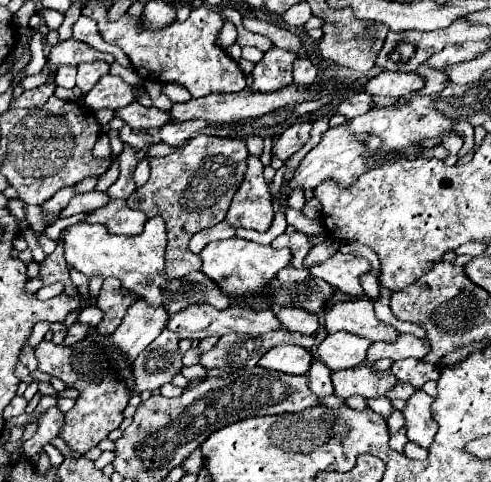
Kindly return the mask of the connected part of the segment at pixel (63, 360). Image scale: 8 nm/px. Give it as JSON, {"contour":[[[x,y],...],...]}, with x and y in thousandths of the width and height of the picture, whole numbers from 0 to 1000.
{"contour":[[[173,699],[169,707],[153,716],[112,716],[104,707],[84,707],[84,716],[71,724],[79,770],[96,778],[120,782],[136,803],[153,803],[161,811],[157,836],[145,853],[132,857],[132,882],[120,907],[161,940],[177,940],[202,915],[218,911],[218,902],[238,890],[251,873],[251,849],[259,844],[267,828],[267,807],[259,795],[242,782],[242,774],[226,761],[222,741],[202,707],[193,699]]]}

